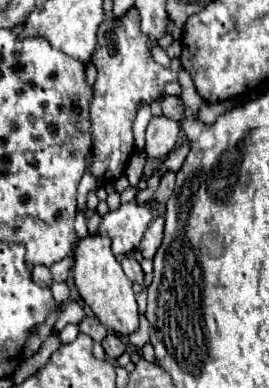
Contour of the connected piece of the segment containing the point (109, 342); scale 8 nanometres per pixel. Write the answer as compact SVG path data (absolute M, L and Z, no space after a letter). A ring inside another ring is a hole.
M108 332L108 336L106 336L106 340L102 340L102 348L106 350L106 354L110 356L110 358L118 358L120 354L124 354L124 342L114 334L114 332Z

